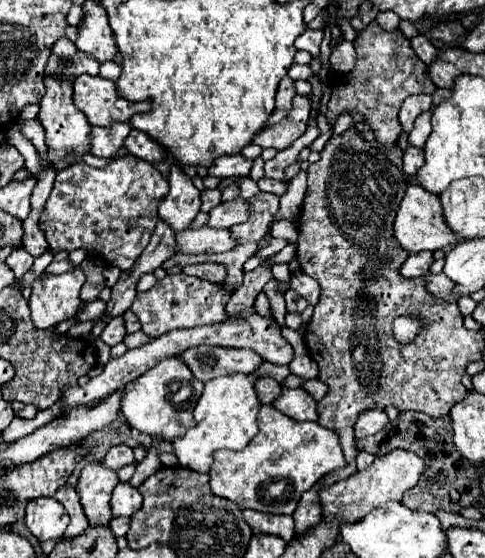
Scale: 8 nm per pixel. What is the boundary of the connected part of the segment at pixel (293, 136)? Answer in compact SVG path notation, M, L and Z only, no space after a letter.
M296 95L292 105L294 107L286 115L286 119L282 119L280 123L276 123L272 127L262 129L254 137L254 145L274 147L274 149L282 151L282 149L290 147L306 131L306 123L308 123L308 115L310 115L310 99L306 95Z

